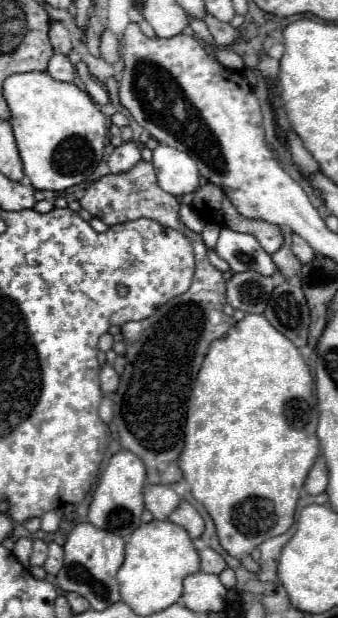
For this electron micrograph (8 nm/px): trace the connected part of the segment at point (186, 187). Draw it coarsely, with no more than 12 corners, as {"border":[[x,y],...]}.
{"border":[[167,145],[153,151],[157,183],[175,197],[197,191],[199,169]]}

